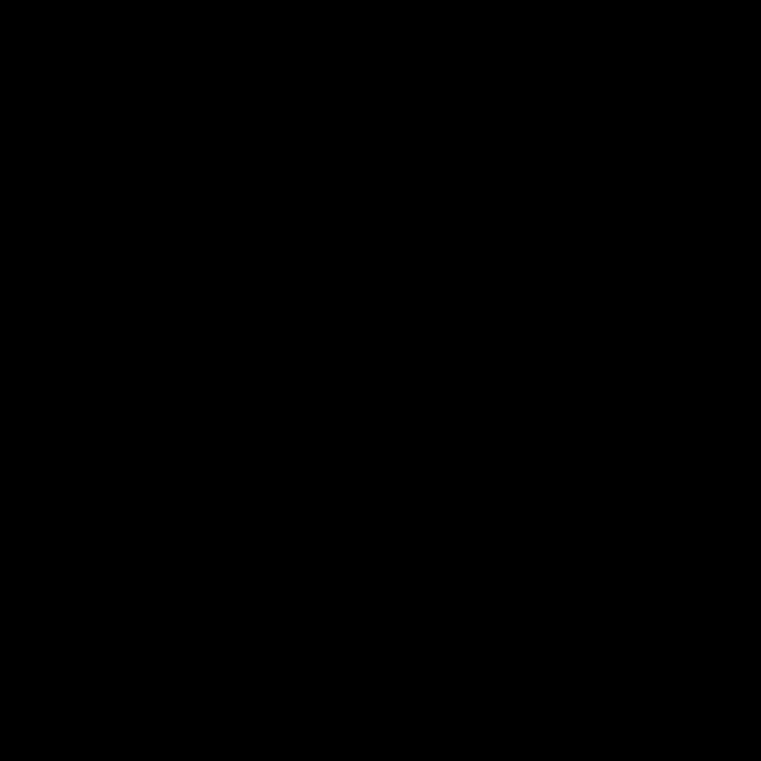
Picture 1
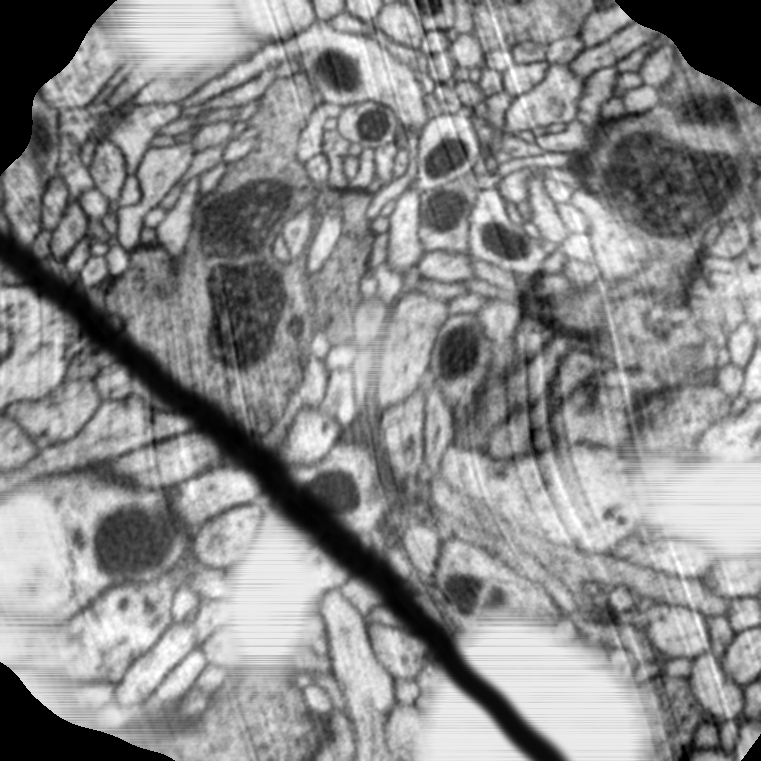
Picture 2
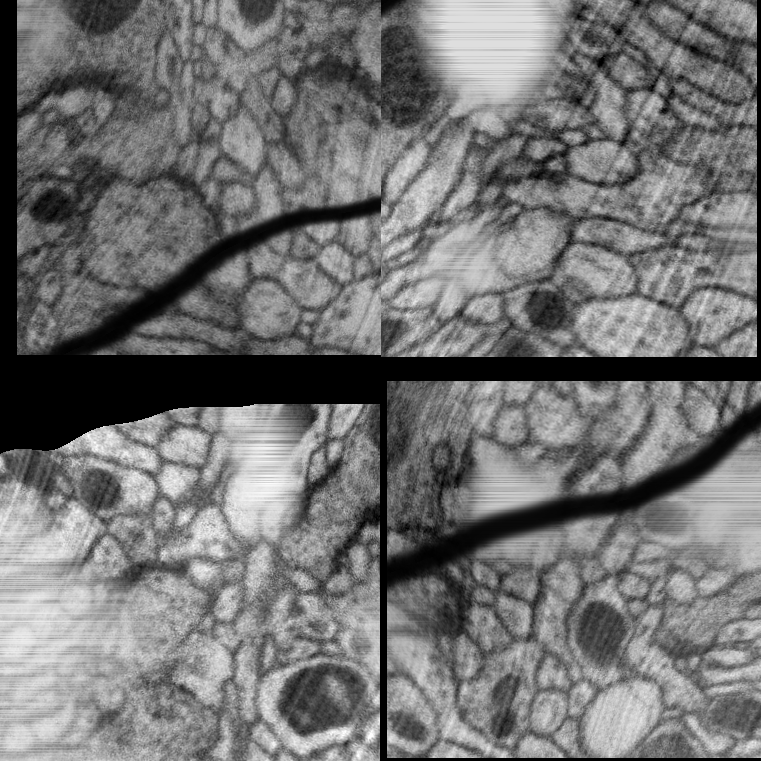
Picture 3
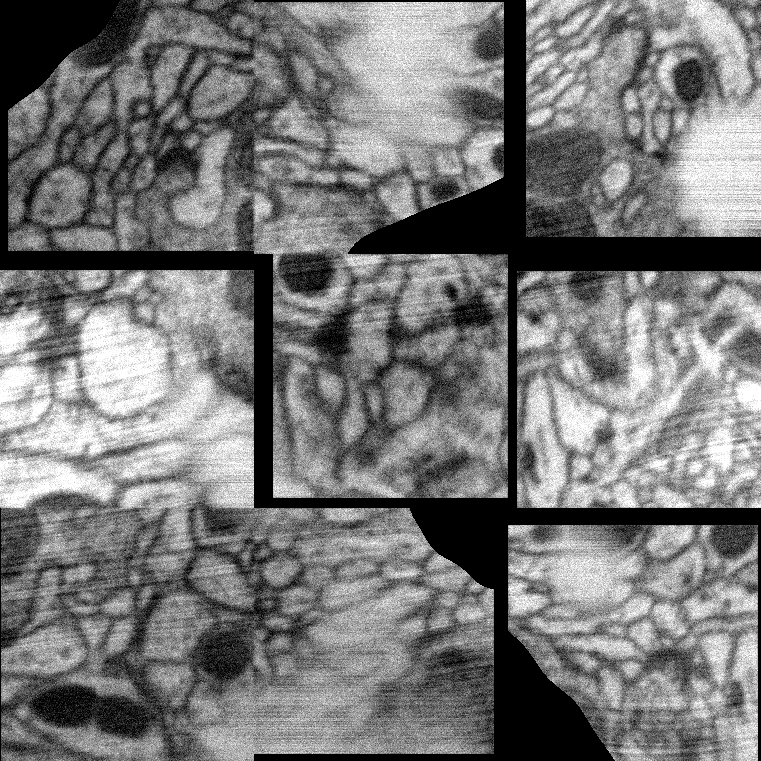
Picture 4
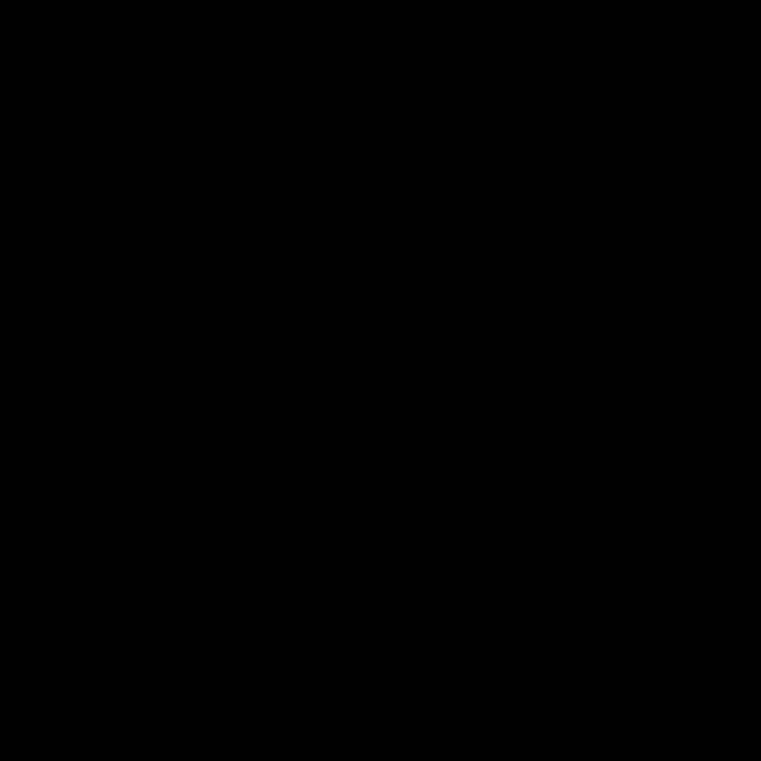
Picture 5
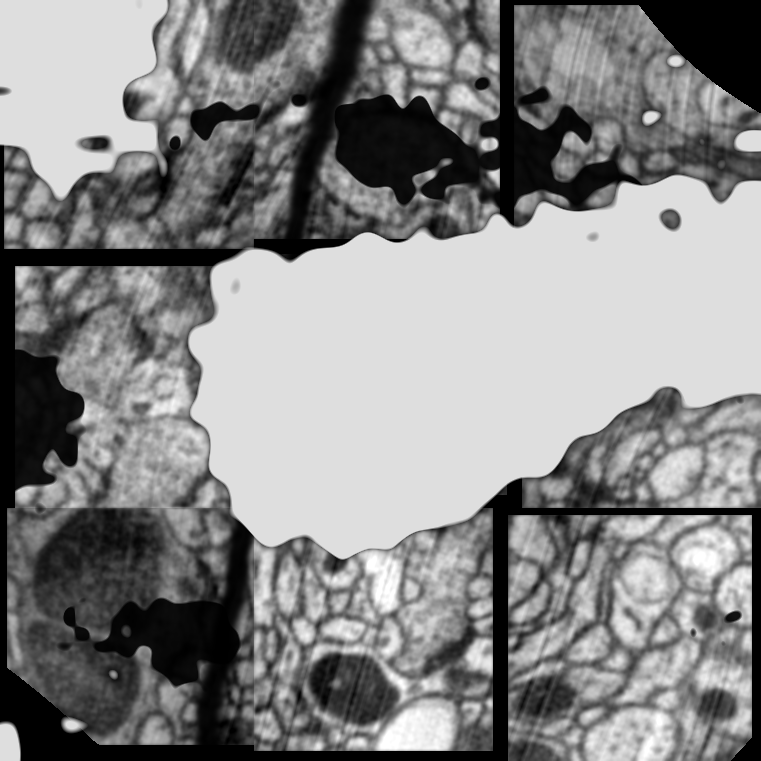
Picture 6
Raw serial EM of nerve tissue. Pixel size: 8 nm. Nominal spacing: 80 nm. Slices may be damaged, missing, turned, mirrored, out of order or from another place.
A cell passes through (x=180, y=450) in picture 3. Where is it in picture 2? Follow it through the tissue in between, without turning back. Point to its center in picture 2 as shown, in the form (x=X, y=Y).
(x=687, y=559)

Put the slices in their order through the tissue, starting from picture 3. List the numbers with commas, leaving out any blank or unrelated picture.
3, 6, 2, 4

